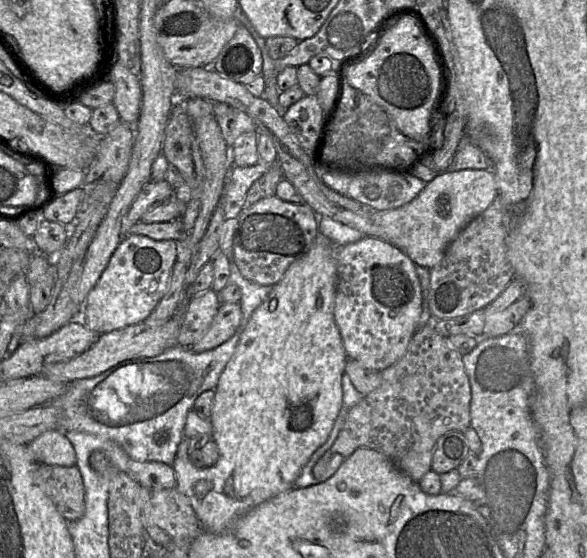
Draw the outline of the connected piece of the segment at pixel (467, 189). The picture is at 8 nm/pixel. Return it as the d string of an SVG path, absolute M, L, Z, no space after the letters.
M447 170L438 174L411 202L397 209L375 211L373 221L382 226L387 242L403 251L415 265L432 269L450 243L494 201L498 188L493 171Z

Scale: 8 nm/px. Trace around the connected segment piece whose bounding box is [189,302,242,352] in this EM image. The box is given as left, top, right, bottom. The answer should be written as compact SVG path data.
M239 302L221 303L205 335L189 349L194 352L204 352L216 348L233 336L241 319Z

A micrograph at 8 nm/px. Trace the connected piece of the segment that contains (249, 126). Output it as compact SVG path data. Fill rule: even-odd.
M213 102L213 113L229 147L233 146L240 135L258 132L257 125L248 114L226 103Z

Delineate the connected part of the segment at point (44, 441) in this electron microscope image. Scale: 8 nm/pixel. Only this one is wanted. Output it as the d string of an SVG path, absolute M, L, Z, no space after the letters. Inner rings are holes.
M49 430L28 443L36 462L71 467L76 465L76 453L61 430Z

